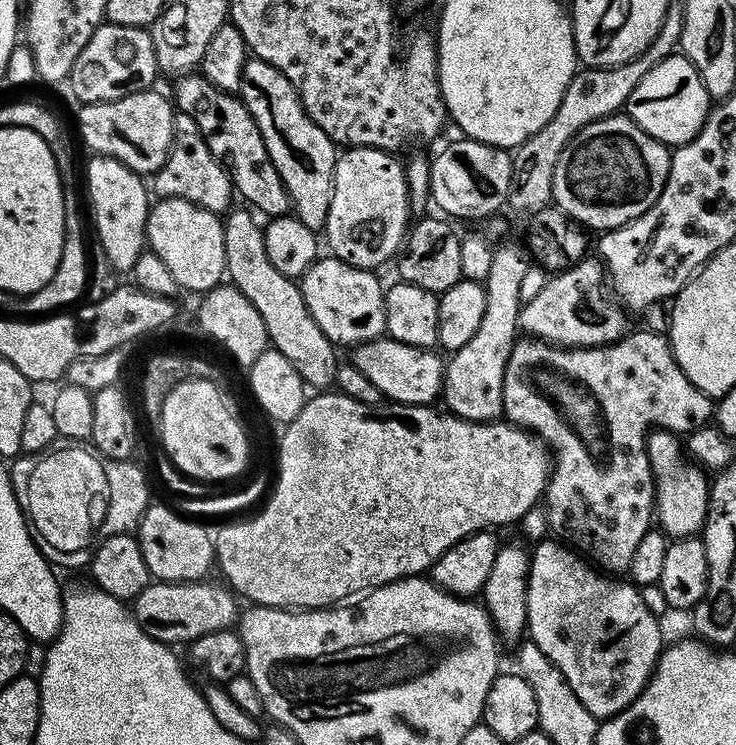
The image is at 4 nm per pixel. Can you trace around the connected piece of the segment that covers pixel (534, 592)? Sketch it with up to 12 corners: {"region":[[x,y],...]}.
{"region":[[563,543],[530,552],[527,635],[598,718],[666,639],[637,585]]}

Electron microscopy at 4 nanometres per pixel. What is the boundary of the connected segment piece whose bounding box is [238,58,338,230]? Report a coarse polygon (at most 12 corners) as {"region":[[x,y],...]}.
{"region":[[249,58],[238,95],[292,199],[323,229],[337,145],[286,74]]}

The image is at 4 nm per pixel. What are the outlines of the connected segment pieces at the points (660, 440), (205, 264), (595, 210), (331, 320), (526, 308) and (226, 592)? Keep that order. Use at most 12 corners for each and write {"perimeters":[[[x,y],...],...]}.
{"perimeters":[[[674,432],[648,433],[654,516],[672,538],[696,536],[709,473]],[[182,198],[149,207],[146,244],[181,289],[225,279],[224,226]],[[628,115],[578,130],[555,207],[621,228],[658,202],[672,152]],[[321,255],[299,277],[337,346],[385,335],[375,271]],[[582,259],[522,305],[520,332],[561,348],[623,340],[629,313]],[[150,582],[134,601],[144,632],[191,645],[237,623],[231,588]]]}

